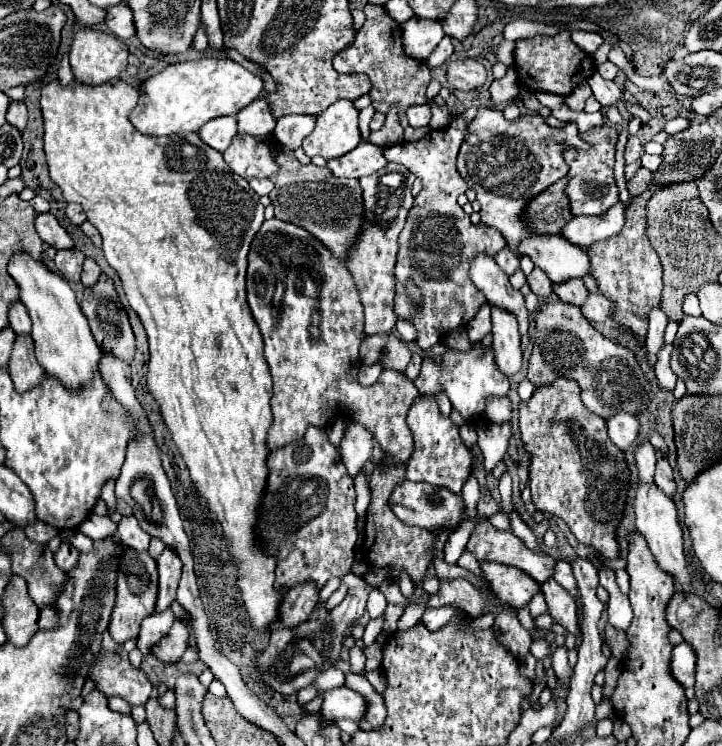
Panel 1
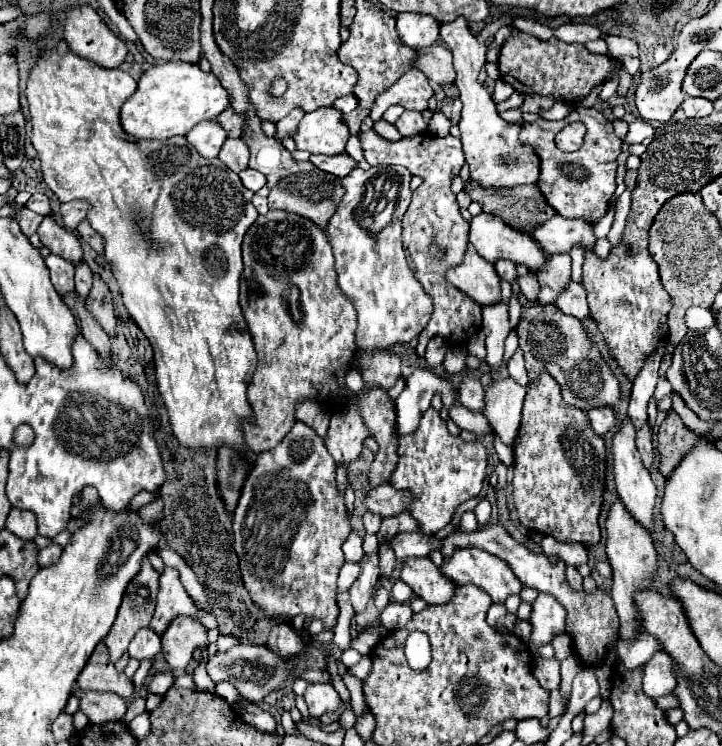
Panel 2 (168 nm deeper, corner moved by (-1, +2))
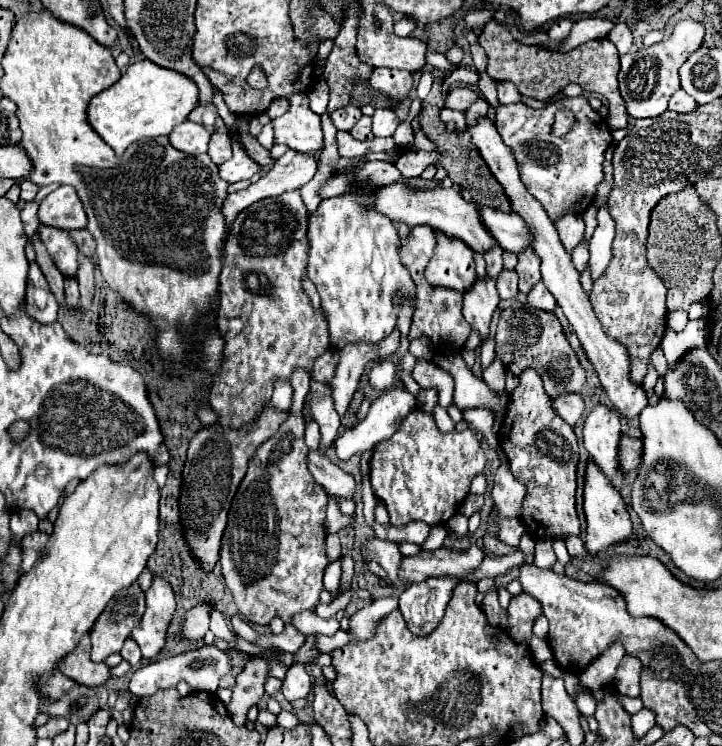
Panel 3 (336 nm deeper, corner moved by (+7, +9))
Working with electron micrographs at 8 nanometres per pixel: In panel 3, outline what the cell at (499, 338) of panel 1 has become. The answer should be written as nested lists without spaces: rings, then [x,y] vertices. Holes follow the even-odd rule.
[[[494,278],[478,280],[478,284],[474,284],[474,288],[470,288],[470,292],[464,294],[462,314],[470,322],[470,326],[482,334],[482,340],[488,340],[490,320],[498,302],[500,296]]]

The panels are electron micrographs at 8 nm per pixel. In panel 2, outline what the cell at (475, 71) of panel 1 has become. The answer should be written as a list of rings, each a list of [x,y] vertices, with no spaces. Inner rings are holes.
[[[434,45],[434,47],[424,47],[418,51],[418,59],[414,59],[412,69],[424,71],[424,75],[438,85],[454,83],[456,71],[452,65],[452,55],[450,49],[444,45]]]

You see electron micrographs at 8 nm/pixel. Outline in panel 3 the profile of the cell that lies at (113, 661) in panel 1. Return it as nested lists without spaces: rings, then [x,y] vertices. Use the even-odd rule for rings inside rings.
[[[84,636],[84,640],[80,640],[78,648],[74,652],[70,652],[70,656],[66,656],[66,660],[62,660],[58,670],[82,686],[88,686],[88,688],[104,686],[112,678],[110,668],[106,662],[98,662],[98,664],[92,662],[90,650],[92,650],[90,638]]]

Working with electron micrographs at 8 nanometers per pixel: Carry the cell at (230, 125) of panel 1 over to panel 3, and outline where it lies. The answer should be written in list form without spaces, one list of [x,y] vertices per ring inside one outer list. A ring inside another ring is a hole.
[[[190,120],[178,124],[178,128],[170,132],[170,142],[186,154],[208,152],[208,140],[210,140],[210,132],[202,124]]]

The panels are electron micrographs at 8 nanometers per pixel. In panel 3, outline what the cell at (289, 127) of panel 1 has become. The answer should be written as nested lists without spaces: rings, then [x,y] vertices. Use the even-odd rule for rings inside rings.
[[[278,98],[278,100],[274,100],[274,102],[270,104],[270,108],[266,110],[266,114],[268,114],[270,118],[278,118],[278,116],[282,116],[288,108],[290,108],[290,102],[284,100],[284,98]]]

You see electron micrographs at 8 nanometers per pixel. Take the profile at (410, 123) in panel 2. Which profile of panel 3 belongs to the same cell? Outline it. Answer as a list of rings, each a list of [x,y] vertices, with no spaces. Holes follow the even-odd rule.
[[[378,108],[372,120],[374,120],[372,124],[374,136],[392,136],[400,126],[400,120],[392,108]]]

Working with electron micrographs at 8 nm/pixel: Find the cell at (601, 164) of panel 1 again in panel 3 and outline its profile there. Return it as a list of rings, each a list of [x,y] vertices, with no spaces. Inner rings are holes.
[[[566,98],[562,102],[554,102],[542,110],[534,110],[526,104],[508,104],[496,108],[496,128],[510,148],[514,148],[522,182],[526,184],[528,192],[538,198],[548,212],[548,216],[556,222],[568,212],[584,214],[586,208],[594,202],[596,186],[604,180],[602,162],[604,152],[612,144],[610,126],[606,120],[590,106],[588,98]],[[560,108],[568,108],[576,116],[574,128],[564,136],[552,136],[554,114]]]

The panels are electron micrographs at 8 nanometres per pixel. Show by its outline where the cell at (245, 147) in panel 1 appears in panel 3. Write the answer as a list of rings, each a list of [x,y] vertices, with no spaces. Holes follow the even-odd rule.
[[[212,134],[208,154],[216,164],[224,164],[226,160],[230,160],[230,156],[232,156],[232,138],[230,138],[230,134]]]

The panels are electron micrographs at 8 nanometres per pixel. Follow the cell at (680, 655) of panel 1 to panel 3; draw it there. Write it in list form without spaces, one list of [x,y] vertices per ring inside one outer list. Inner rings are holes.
[[[624,656],[618,672],[616,672],[616,688],[624,696],[640,696],[640,672],[642,662],[636,656]]]

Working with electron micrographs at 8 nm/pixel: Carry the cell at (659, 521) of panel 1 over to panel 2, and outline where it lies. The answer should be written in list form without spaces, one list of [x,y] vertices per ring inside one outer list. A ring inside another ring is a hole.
[[[626,415],[618,429],[614,431],[612,435],[612,441],[610,441],[610,451],[612,451],[612,473],[614,473],[614,481],[616,481],[616,491],[620,495],[620,499],[624,501],[626,509],[630,511],[630,515],[642,523],[642,527],[646,527],[648,531],[654,531],[654,523],[652,523],[652,509],[654,509],[654,501],[656,501],[656,487],[650,479],[650,473],[648,469],[642,465],[642,459],[636,451],[636,445],[634,445],[634,435],[636,435],[636,429],[630,421],[630,417]]]

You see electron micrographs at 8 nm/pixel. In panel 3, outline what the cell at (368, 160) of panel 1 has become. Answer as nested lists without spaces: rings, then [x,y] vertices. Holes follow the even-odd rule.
[[[288,150],[274,164],[274,168],[268,174],[264,174],[258,182],[250,184],[246,190],[240,190],[240,192],[234,192],[228,196],[228,200],[222,208],[226,212],[228,228],[230,228],[232,220],[236,218],[236,214],[242,212],[244,208],[248,208],[250,204],[254,204],[256,200],[278,196],[288,190],[300,190],[306,182],[310,182],[314,178],[316,172],[318,172],[318,160],[312,154]]]

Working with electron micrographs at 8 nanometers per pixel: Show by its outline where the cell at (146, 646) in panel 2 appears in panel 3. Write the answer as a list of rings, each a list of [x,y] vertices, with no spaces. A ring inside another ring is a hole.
[[[128,638],[128,640],[124,642],[124,648],[120,650],[120,654],[122,654],[122,658],[128,660],[132,666],[136,666],[136,664],[142,660],[140,648],[138,648],[138,644],[136,644],[132,638]]]

